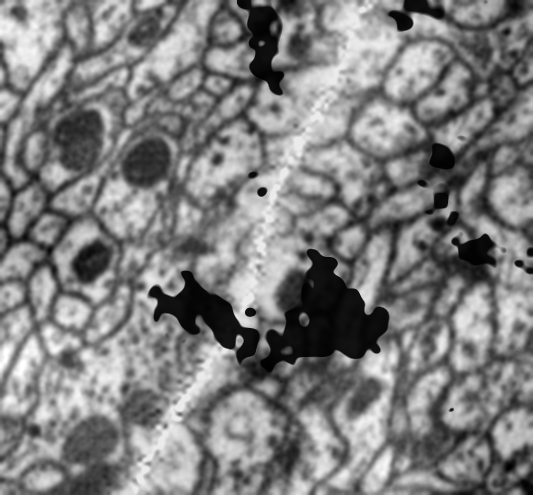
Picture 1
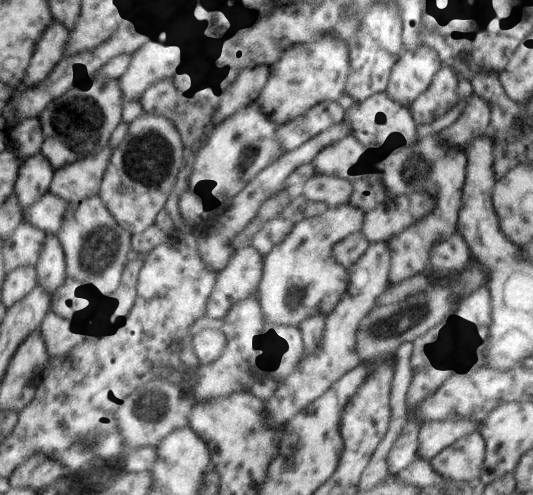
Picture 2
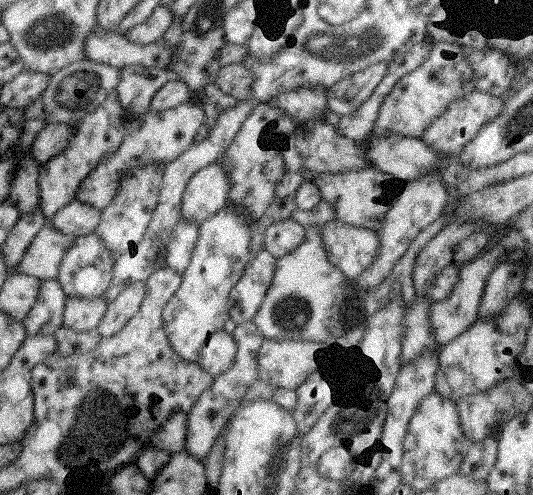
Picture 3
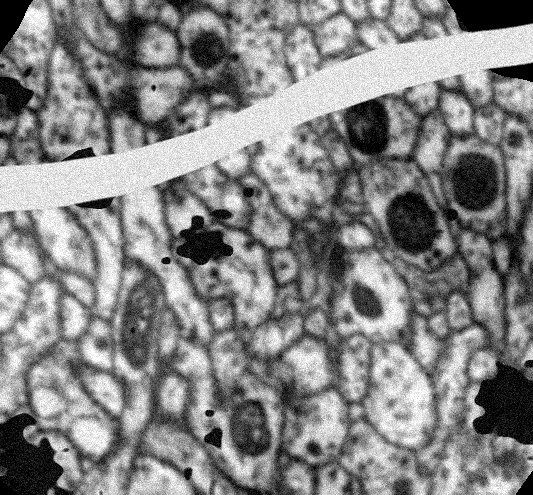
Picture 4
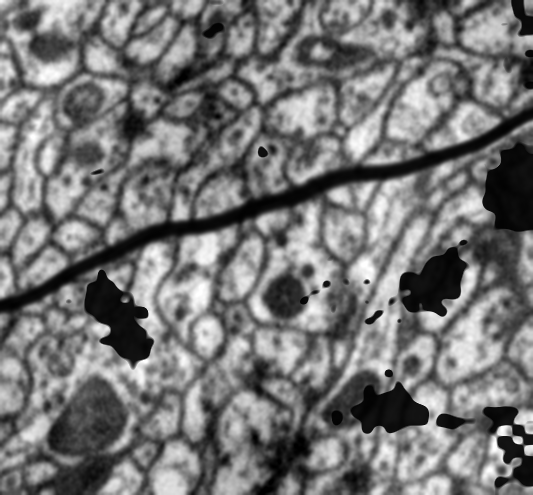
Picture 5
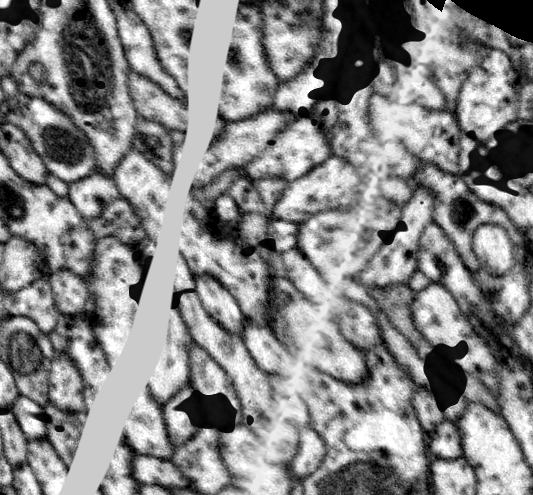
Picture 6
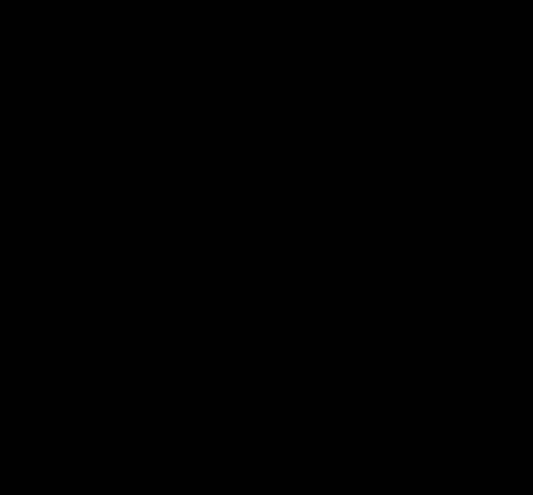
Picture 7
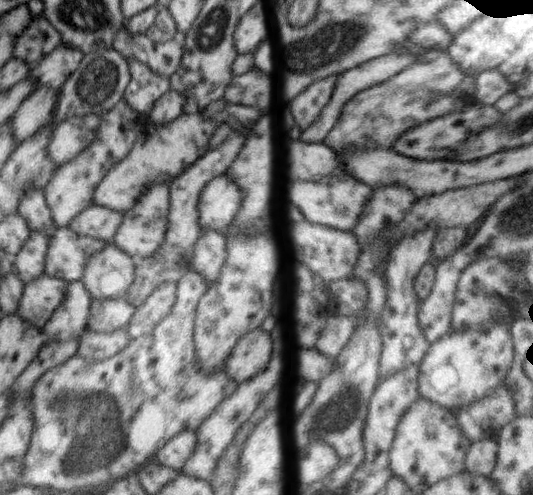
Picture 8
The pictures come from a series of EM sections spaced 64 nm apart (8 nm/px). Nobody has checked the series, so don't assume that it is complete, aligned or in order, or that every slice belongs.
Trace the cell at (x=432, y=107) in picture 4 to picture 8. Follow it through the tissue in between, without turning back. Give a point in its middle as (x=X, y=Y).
(x=98, y=223)

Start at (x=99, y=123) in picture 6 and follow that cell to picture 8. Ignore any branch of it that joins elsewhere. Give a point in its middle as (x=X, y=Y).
(x=356, y=24)

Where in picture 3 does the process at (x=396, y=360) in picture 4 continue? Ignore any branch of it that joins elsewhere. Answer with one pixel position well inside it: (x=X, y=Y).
(x=306, y=105)

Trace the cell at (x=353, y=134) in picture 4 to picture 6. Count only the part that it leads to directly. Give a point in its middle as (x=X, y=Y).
(x=244, y=453)

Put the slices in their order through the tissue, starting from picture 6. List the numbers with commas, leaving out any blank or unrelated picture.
6, 8, 3, 5, 1, 2, 4

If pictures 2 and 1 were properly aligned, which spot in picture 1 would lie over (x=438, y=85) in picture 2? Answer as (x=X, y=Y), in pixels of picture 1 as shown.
(x=445, y=75)

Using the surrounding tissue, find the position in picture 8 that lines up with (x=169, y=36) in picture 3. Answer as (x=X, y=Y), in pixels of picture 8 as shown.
(x=175, y=42)

